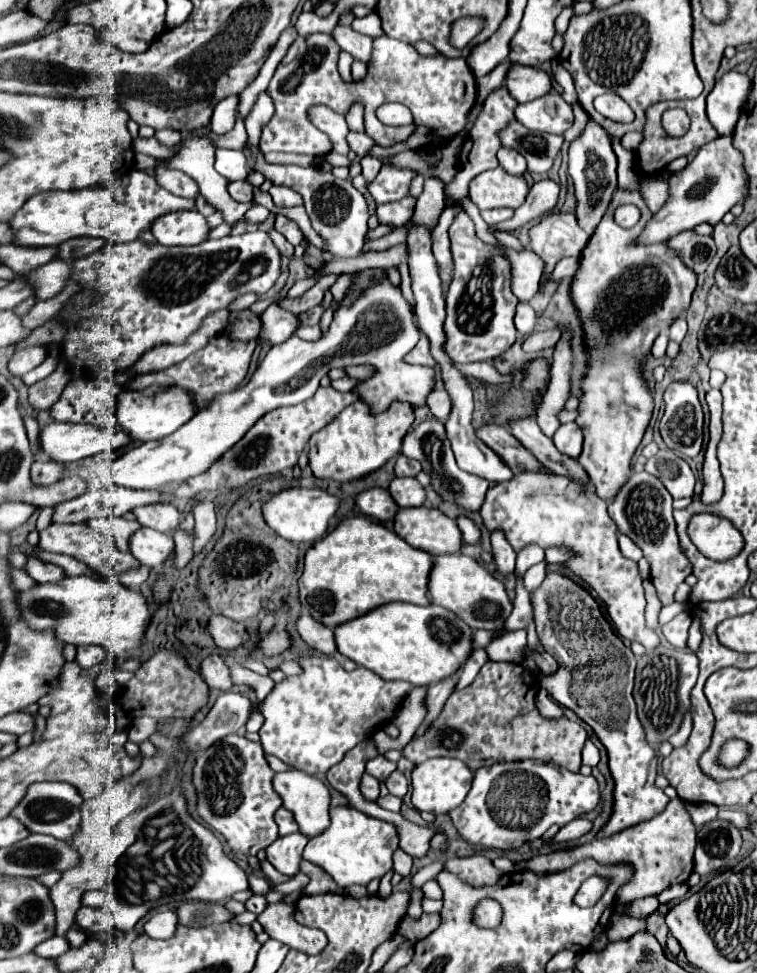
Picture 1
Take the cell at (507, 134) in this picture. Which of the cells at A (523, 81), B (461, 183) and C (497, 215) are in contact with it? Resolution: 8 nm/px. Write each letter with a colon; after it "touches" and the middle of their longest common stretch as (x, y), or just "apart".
A: apart
B: touches (503, 128)
C: apart

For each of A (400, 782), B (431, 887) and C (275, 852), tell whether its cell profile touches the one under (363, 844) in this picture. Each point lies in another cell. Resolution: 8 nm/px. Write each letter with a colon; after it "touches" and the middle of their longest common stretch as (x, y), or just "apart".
A: apart
B: apart
C: touches (304, 848)

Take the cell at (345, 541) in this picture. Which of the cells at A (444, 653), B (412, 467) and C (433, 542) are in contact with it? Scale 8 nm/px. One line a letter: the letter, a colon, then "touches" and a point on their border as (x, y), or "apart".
A: touches (378, 606)
B: apart
C: touches (410, 544)

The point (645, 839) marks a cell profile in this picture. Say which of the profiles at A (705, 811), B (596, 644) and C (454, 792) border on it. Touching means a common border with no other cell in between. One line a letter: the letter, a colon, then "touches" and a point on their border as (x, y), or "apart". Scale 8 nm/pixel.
A: touches (689, 815)
B: touches (635, 824)
C: apart

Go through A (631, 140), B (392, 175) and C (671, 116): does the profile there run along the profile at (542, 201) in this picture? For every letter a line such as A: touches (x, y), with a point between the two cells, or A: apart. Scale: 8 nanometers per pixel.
A: apart
B: apart
C: apart

